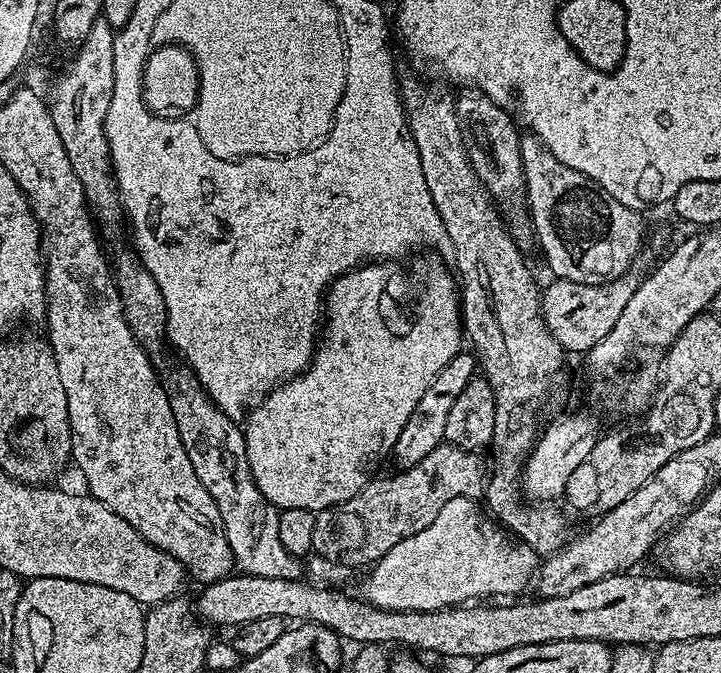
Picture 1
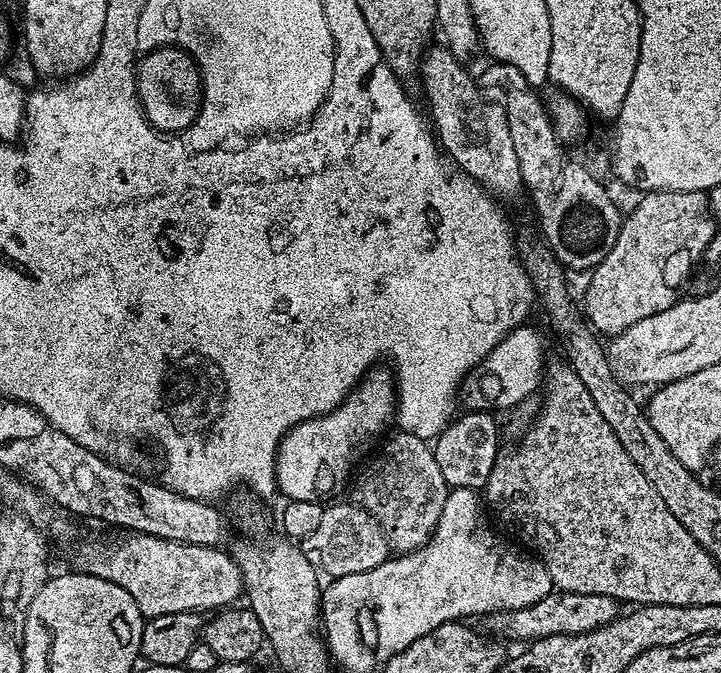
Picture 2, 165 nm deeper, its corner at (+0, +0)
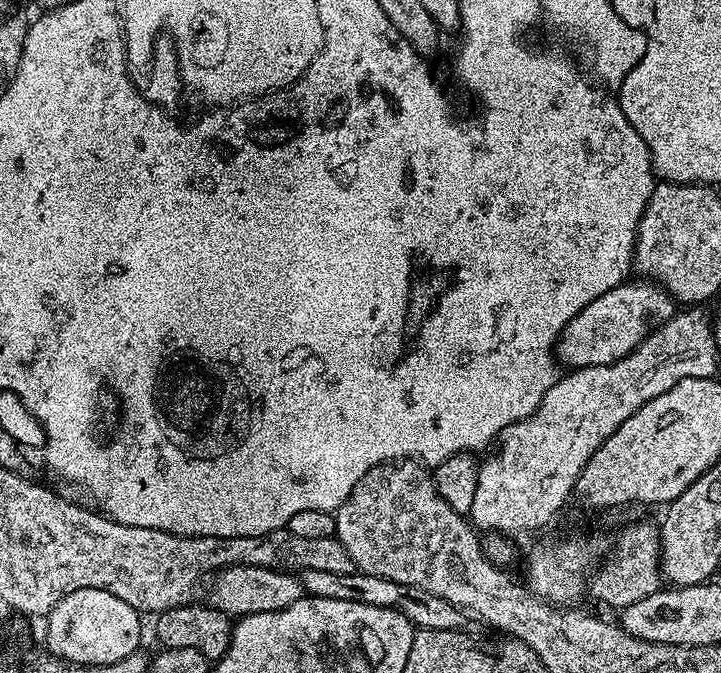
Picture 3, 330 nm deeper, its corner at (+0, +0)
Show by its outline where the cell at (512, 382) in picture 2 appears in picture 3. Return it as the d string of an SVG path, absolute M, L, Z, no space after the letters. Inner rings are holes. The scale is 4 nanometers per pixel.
M643 278L634 280L614 286L614 290L606 290L602 298L594 298L590 306L586 306L581 312L574 314L574 318L570 318L570 322L561 330L560 339L556 342L556 358L563 367L565 364L565 369L575 370L588 368L592 364L602 366L618 362L629 356L650 333L658 330L667 320L676 315L677 301L672 299L672 295L665 288Z

